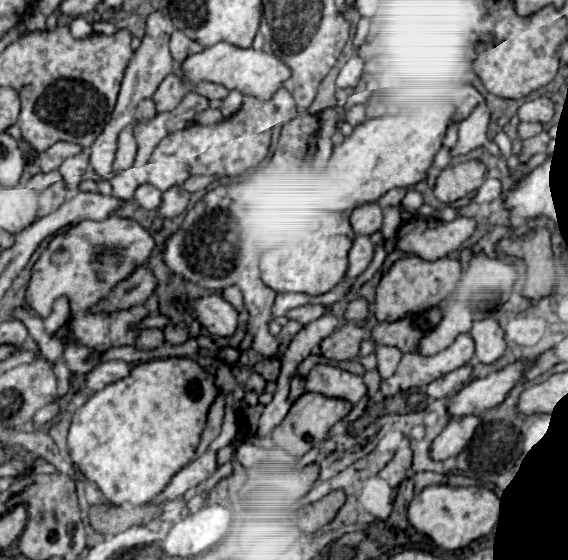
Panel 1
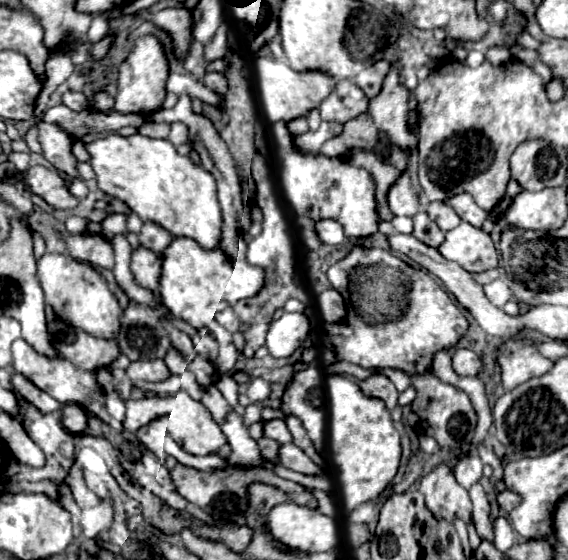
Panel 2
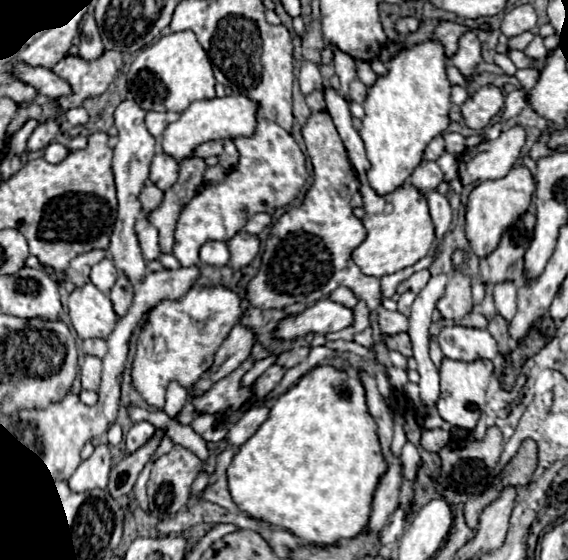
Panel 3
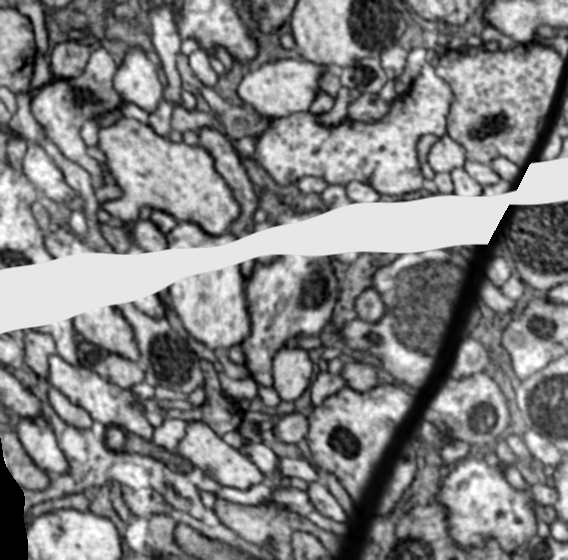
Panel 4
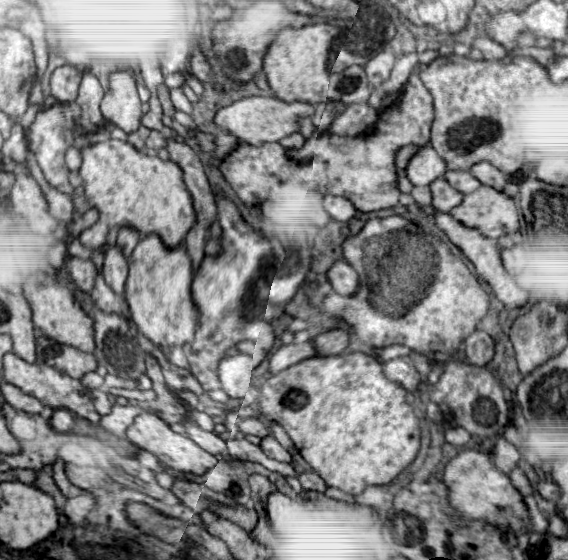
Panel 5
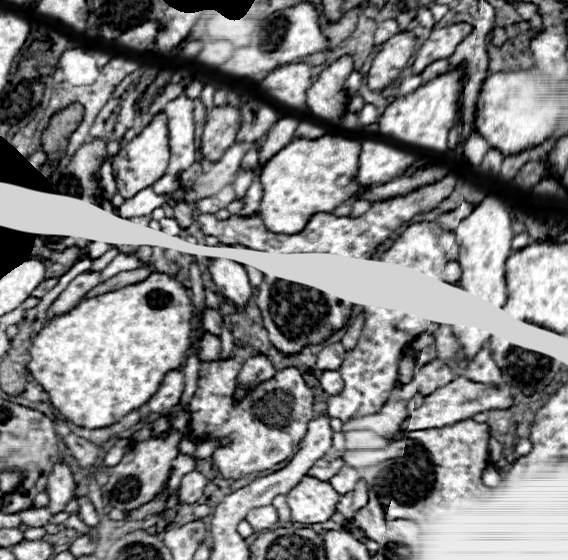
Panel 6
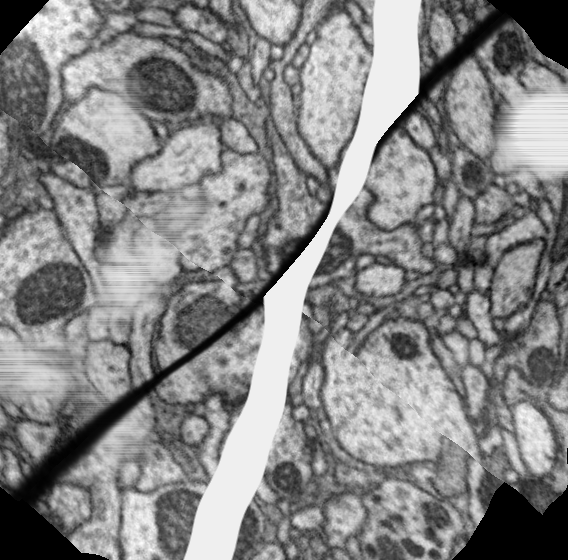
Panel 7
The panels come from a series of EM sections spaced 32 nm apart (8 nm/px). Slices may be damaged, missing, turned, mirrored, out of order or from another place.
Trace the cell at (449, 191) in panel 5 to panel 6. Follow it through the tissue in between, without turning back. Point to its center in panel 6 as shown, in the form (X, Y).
(323, 469)

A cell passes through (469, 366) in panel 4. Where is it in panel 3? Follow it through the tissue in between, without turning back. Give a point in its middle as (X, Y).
(141, 433)

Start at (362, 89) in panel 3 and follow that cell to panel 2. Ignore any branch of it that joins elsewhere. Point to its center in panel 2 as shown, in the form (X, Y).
(178, 135)

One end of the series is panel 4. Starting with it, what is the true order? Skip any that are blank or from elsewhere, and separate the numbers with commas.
4, 5, 2, 7, 6, 1, 3

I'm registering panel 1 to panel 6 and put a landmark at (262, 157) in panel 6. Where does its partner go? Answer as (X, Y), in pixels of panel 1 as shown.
(330, 299)

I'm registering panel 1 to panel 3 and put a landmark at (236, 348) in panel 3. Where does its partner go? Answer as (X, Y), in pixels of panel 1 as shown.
(132, 289)

